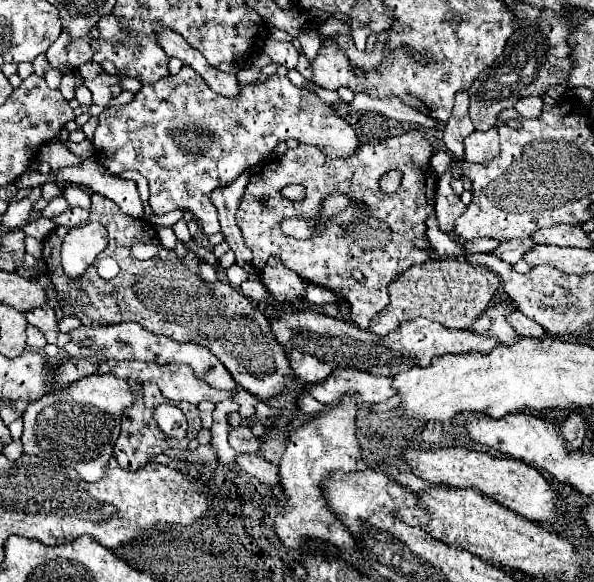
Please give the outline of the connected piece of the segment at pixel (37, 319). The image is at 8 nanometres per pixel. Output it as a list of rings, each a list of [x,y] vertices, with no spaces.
[[[43,307],[43,309],[35,309],[35,311],[29,311],[25,313],[29,325],[35,325],[37,329],[43,331],[45,339],[49,343],[55,343],[55,335],[59,333],[57,329],[57,317],[55,317],[55,309],[49,309],[49,307]]]

